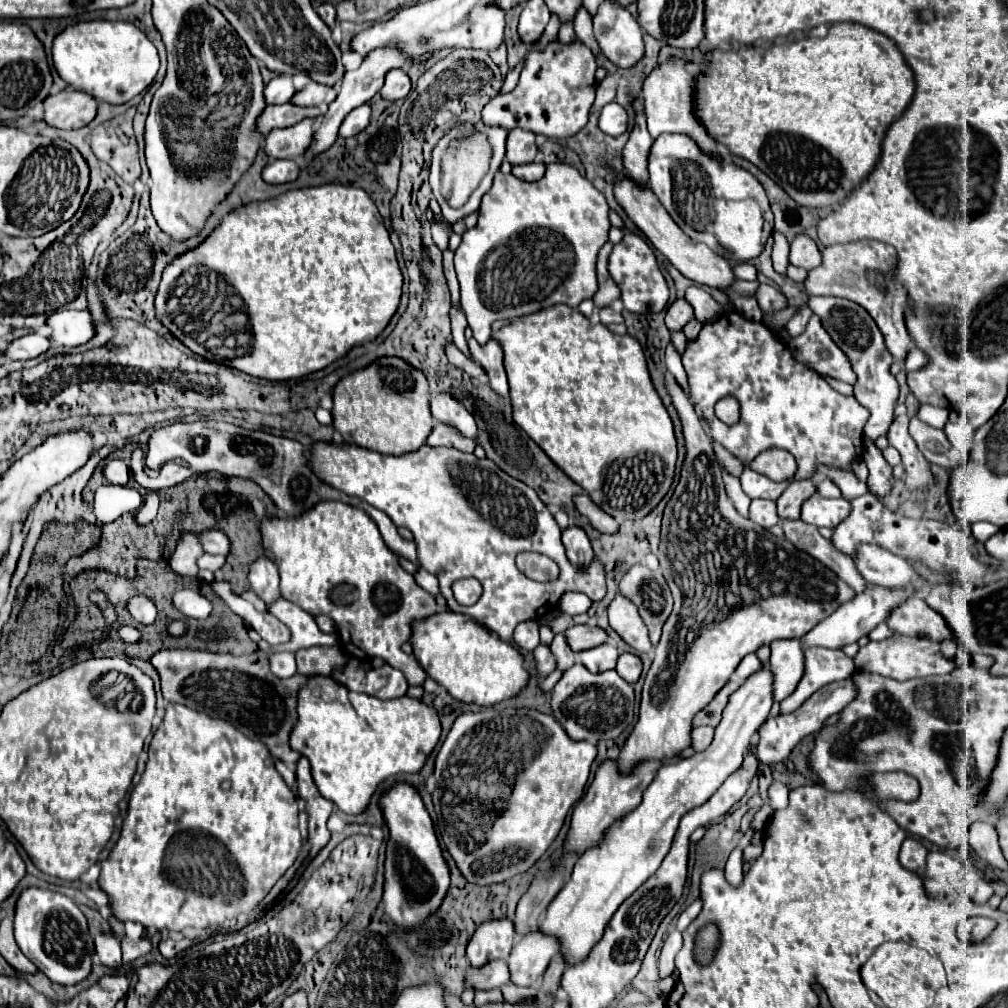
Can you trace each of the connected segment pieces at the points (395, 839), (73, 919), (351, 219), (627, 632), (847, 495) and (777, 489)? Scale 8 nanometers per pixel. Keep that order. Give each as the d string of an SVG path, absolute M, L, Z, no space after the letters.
M404 781L394 783L382 793L380 811L390 831L384 861L384 913L396 925L414 927L440 907L450 885L448 867L434 835L432 819L416 787Z
M24 889L16 901L14 935L22 953L42 971L50 981L74 985L90 973L94 941L88 931L84 913L72 899L48 889Z
M318 185L318 187L304 187L296 191L286 191L278 199L268 201L256 201L248 203L246 207L232 211L222 219L222 223L212 231L212 235L196 249L180 255L164 269L160 289L156 293L156 315L160 321L194 353L202 355L208 361L216 361L220 365L236 367L248 375L270 379L270 381L286 381L286 379L298 379L310 373L316 373L330 363L344 357L350 349L356 345L364 345L374 341L390 323L394 317L400 299L402 299L402 271L396 259L396 249L390 241L390 233L384 227L382 215L378 213L376 203L368 197L366 191L352 187L352 185Z
M620 593L608 607L608 619L610 627L638 653L650 653L652 643L648 639L646 625L642 623L638 609L634 607L632 601L624 599Z
M818 467L818 475L832 479L840 487L844 499L854 499L868 491L866 483L860 481L852 471L838 471L836 467Z
M744 469L744 473L740 475L740 481L742 481L742 489L748 497L752 497L752 499L770 499L770 501L776 501L790 483L790 481L776 483L776 481L764 477L760 473L754 473L752 469Z

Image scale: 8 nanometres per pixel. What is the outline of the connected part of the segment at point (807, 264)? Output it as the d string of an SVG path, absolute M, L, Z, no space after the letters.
M806 235L794 237L794 241L790 243L790 263L792 265L812 271L814 267L818 267L820 261L822 261L822 255L810 237Z

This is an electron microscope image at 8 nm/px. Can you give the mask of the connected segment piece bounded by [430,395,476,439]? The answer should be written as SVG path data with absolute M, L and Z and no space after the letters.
M432 395L430 399L432 415L444 423L454 427L462 437L476 439L476 421L474 417L464 409L462 403L452 399L450 395Z

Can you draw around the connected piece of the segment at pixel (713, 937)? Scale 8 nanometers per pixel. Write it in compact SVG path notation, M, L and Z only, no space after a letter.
M708 925L700 931L698 941L696 941L696 959L700 963L708 963L712 959L712 951L714 947L719 945L719 933L717 927Z

